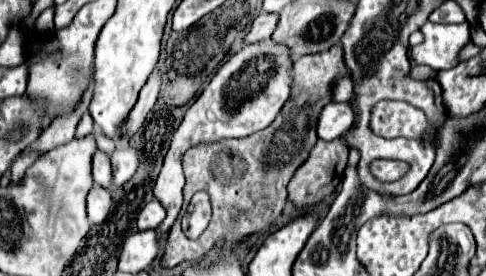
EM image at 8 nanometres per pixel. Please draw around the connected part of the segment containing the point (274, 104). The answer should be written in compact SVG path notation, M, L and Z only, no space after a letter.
M272 39L260 41L258 45L246 45L218 69L218 73L212 77L202 95L186 111L180 127L174 131L170 149L164 157L162 171L156 179L154 197L162 203L162 207L168 213L162 223L162 231L168 231L174 225L182 209L182 189L184 189L182 155L198 143L218 143L222 139L246 137L266 129L278 115L284 101L288 101L290 83L292 83L290 49Z

